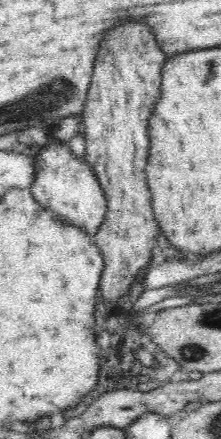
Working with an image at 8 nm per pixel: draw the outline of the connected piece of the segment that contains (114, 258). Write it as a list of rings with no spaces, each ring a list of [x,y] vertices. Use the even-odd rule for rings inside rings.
[[[121,22],[119,26],[105,32],[103,42],[97,52],[95,60],[95,72],[89,86],[89,94],[85,101],[84,110],[81,112],[83,124],[83,136],[86,141],[86,153],[84,159],[93,168],[98,182],[103,188],[107,214],[105,221],[98,227],[93,242],[98,246],[105,266],[99,282],[99,292],[105,301],[116,301],[128,294],[135,278],[141,274],[141,268],[151,266],[154,248],[157,246],[156,236],[160,226],[154,216],[152,195],[147,181],[147,158],[149,158],[148,120],[152,115],[153,104],[159,98],[159,86],[161,86],[161,66],[165,62],[163,50],[157,46],[157,40],[153,36],[153,30],[145,26],[145,22]]]

